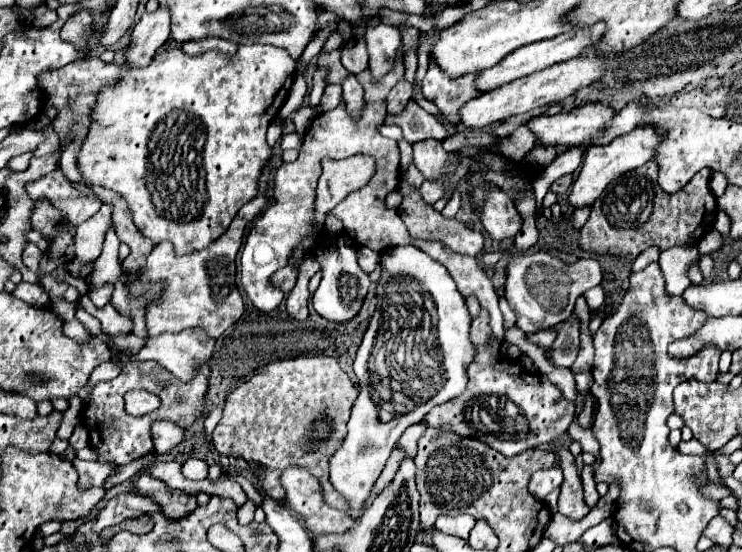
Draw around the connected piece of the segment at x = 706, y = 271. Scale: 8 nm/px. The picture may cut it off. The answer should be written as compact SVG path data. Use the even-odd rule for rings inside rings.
M702 255L699 261L699 268L703 274L704 279L712 282L712 277L715 275L715 263L709 255Z

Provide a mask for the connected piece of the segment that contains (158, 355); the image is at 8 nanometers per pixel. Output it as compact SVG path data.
M199 326L181 330L177 334L159 334L145 338L145 346L139 350L139 360L157 360L179 380L193 376L193 366L209 362L215 340L205 334Z

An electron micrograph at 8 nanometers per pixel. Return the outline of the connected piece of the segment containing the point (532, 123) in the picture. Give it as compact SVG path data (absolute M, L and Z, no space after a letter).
M585 102L579 108L559 114L541 114L529 120L529 128L545 146L589 146L605 132L605 124L615 118L615 110L603 102Z

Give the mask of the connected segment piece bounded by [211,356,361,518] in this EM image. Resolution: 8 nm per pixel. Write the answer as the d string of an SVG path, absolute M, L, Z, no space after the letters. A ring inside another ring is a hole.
M299 356L271 362L263 368L263 372L255 374L227 396L223 418L211 436L213 448L221 454L227 452L245 460L261 462L267 468L261 486L277 502L285 500L281 470L289 466L311 470L311 474L321 482L325 502L337 510L349 512L353 518L359 518L361 514L351 512L347 502L333 490L327 474L327 462L347 432L345 426L349 420L349 410L357 394L357 386L341 370L335 358ZM317 422L327 424L327 430L319 440L313 440L313 428Z

